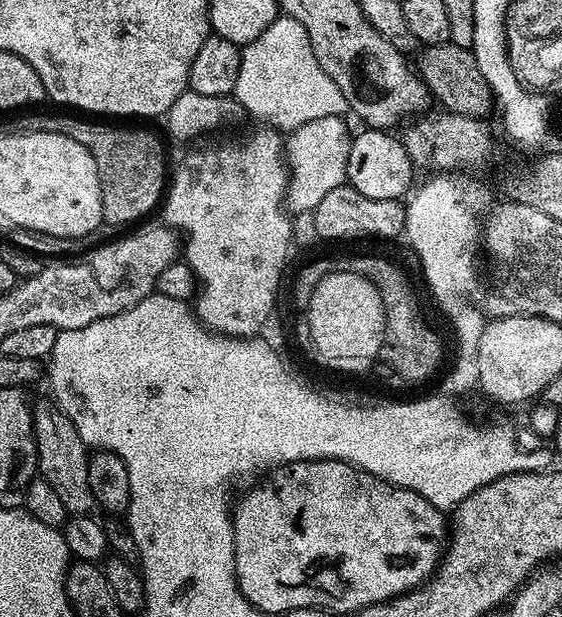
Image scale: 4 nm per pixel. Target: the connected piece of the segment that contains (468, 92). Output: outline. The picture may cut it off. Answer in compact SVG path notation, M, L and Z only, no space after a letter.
M454 42L426 45L419 50L420 58L414 61L414 68L419 73L429 94L441 101L443 108L450 113L482 119L494 107L492 88L486 83L485 76L478 68L471 49L458 47Z

